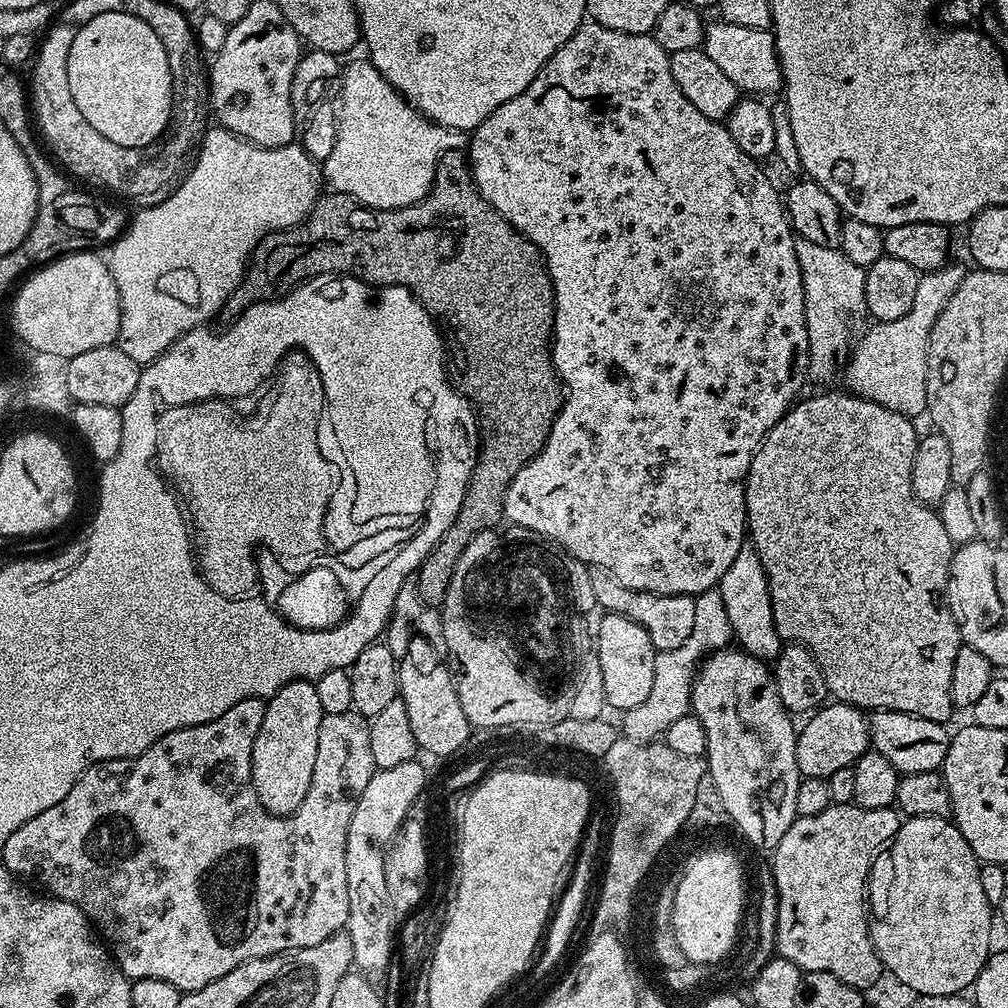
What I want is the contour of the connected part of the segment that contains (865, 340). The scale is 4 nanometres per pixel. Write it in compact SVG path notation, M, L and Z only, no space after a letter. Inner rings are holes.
M949 262L935 272L926 272L918 282L914 306L902 318L889 324L873 323L872 329L855 341L842 372L847 391L870 402L878 402L909 418L927 409L926 374L928 373L928 343L930 330L946 302L954 294L966 273L965 266Z

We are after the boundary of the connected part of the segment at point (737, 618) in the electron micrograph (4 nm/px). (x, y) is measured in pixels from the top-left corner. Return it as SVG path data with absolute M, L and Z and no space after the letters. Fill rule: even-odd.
M746 542L741 546L726 574L722 574L718 590L722 594L723 605L726 606L726 618L730 618L735 643L754 658L765 662L775 661L780 655L782 641L774 626L768 575L762 566L762 558L758 558L755 544Z

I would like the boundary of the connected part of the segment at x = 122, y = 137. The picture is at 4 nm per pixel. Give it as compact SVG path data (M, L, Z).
M111 12L98 14L97 17L90 18L90 22L79 25L74 34L74 42L70 45L70 62L66 62L66 74L70 74L70 94L73 95L78 110L82 110L82 118L88 119L94 125L94 130L98 130L98 134L118 142L118 146L146 146L157 140L166 130L168 120L172 117L173 106L170 62L166 50L162 50L162 41L158 39L158 34L154 34L154 30L150 30L150 26L142 22L142 18L134 18L134 14Z

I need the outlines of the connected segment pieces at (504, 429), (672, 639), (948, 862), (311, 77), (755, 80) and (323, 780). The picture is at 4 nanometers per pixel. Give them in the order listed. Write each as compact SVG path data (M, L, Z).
M451 148L442 153L440 160L436 164L436 179L432 181L432 189L418 203L405 208L381 208L377 210L363 207L352 197L344 196L338 191L333 191L328 195L332 196L324 194L319 197L316 207L305 218L303 224L294 228L285 228L278 232L270 232L260 241L260 245L252 252L248 267L244 269L244 276L240 279L240 285L236 287L234 294L230 294L228 301L221 306L218 320L221 320L221 325L227 326L241 316L244 309L249 308L251 304L261 304L263 300L279 300L280 297L291 292L299 284L304 283L308 277L323 276L325 274L355 276L357 280L362 280L364 283L373 286L397 284L403 288L409 288L416 301L432 315L446 345L446 356L450 361L450 372L454 377L455 387L460 395L468 399L469 404L475 406L474 411L478 417L480 430L480 453L476 455L476 465L468 479L466 494L462 498L462 506L458 510L458 518L452 523L450 530L446 530L446 534L442 534L442 538L434 546L434 550L430 554L426 554L426 558L414 573L417 592L421 601L428 605L440 606L444 603L448 583L454 574L455 566L458 565L462 552L466 550L466 546L469 546L472 539L483 537L487 528L492 528L496 523L501 523L504 520L504 499L510 482L514 482L518 470L522 470L522 466L526 466L526 462L530 462L542 451L544 444L548 441L550 430L556 421L556 415L560 413L560 405L564 403L565 393L562 391L560 378L556 375L556 367L552 364L552 323L556 317L555 290L553 290L551 278L548 276L543 251L537 248L536 243L529 240L524 233L516 231L508 221L503 220L499 212L490 206L490 202L486 202L482 198L482 194L476 189L476 183L472 181L472 169L468 167L465 153L459 148Z
M602 566L589 567L586 577L590 580L590 586L594 590L596 608L605 613L622 614L626 618L638 622L638 626L642 626L650 634L650 642L656 647L657 652L678 650L678 646L682 646L682 642L686 642L686 638L690 638L690 634L694 634L696 601L693 597L630 590L630 586L622 586L622 582L618 582Z
M909 816L901 823L896 836L890 841L892 848L892 876L884 880L876 889L870 892L870 935L872 944L876 947L876 953L880 955L880 963L887 971L904 982L910 989L917 992L920 998L931 998L934 996L955 996L971 989L976 983L982 966L988 961L990 955L990 924L993 914L993 905L986 902L986 894L982 891L982 878L980 877L981 861L970 850L966 838L956 828L951 819L942 816Z
M308 50L303 53L294 70L290 98L292 99L292 113L296 123L296 140L304 153L317 162L330 158L330 150L334 150L336 141L337 109L334 100L328 97L328 91L333 91L334 85L342 75L342 64L330 52Z
M727 22L708 24L704 29L702 47L704 53L740 88L744 94L762 94L758 92L781 91L784 75L780 69L780 59L776 49L776 37L769 29L738 26Z
M251 696L238 702L238 706L230 706L226 714L210 722L174 730L158 738L158 742L134 758L107 760L87 768L78 782L74 782L70 794L58 802L58 806L50 806L50 810L42 810L38 818L22 822L22 826L18 826L18 830L6 838L6 846L2 850L3 867L9 868L17 878L29 876L37 880L42 887L49 888L44 890L55 899L65 900L81 908L85 918L110 949L117 966L130 981L158 978L162 982L170 982L170 986L183 994L202 990L202 986L210 986L210 982L230 974L230 970L251 960L289 952L295 948L318 946L318 942L326 942L326 938L337 935L348 922L350 898L346 890L346 834L350 830L350 818L354 818L354 806L358 806L358 798L362 798L366 782L370 782L378 770L374 754L370 754L368 725L369 721L355 710L324 716L322 726L318 726L318 758L314 758L310 790L306 790L306 798L302 798L302 806L298 806L298 810L289 816L275 816L257 805L256 791L252 785L252 747L258 727L258 700Z

